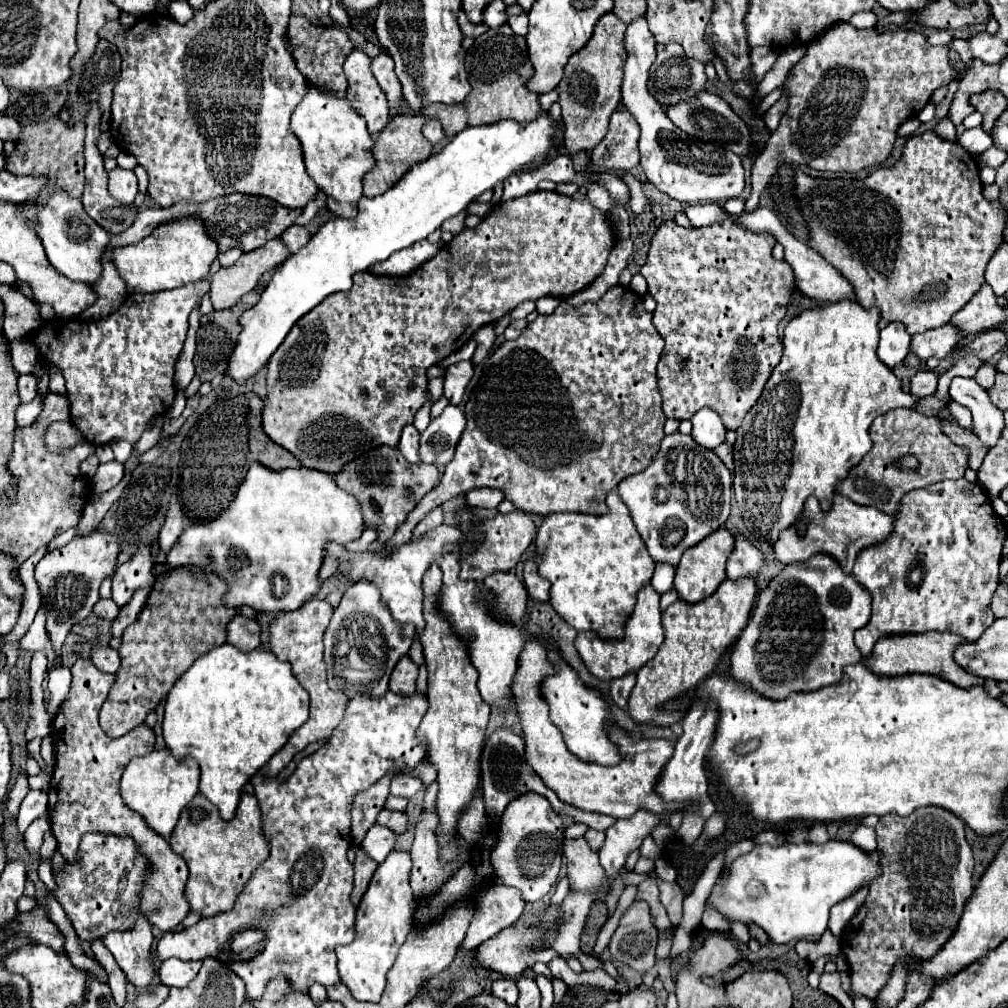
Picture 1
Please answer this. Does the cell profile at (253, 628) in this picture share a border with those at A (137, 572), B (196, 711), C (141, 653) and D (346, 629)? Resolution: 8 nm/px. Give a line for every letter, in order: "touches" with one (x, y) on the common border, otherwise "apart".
A: apart
B: touches (240, 649)
C: touches (226, 627)
D: apart

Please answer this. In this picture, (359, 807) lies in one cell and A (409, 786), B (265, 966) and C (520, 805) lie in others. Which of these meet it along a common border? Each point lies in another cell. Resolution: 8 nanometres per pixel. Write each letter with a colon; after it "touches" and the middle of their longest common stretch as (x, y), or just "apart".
A: touches (391, 780)
B: touches (361, 792)
C: apart

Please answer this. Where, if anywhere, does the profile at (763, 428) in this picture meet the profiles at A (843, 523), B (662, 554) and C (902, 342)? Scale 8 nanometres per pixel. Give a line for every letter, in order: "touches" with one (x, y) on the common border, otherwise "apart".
A: touches (805, 516)
B: touches (731, 484)
C: touches (878, 356)

